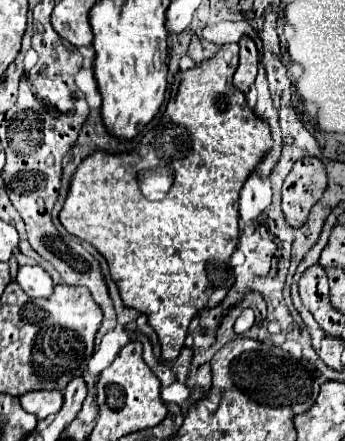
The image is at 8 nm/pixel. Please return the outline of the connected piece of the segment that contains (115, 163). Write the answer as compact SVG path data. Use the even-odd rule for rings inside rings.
M230 43L230 45L222 45L220 51L208 59L208 61L202 61L200 65L192 67L192 69L186 69L186 71L178 71L176 75L176 89L172 91L174 95L170 97L168 105L166 105L166 111L160 119L160 123L148 133L144 135L144 141L140 145L140 149L136 151L130 151L130 153L108 153L108 151L94 151L92 155L88 155L76 169L74 177L72 177L72 183L70 183L70 191L68 191L68 197L64 201L64 207L60 211L60 223L64 225L64 229L72 235L76 235L78 239L94 245L102 257L106 259L108 263L108 269L110 269L110 275L114 279L114 283L118 285L118 291L120 291L120 297L124 301L126 307L134 307L136 311L144 313L148 317L148 323L154 327L158 339L160 339L160 345L162 345L162 357L166 361L170 359L176 359L178 353L182 351L184 347L184 339L188 335L188 325L190 321L194 319L194 315L198 315L204 307L214 307L218 305L228 289L234 285L234 273L230 271L230 265L228 265L228 259L230 255L234 253L236 245L238 245L238 237L240 237L240 231L238 231L238 195L240 195L240 189L244 185L244 181L248 179L248 175L256 169L256 165L260 163L260 159L266 155L266 151L272 147L272 137L270 137L270 129L266 123L262 123L256 113L248 107L246 103L246 97L242 91L238 91L234 85L232 85L232 75L238 67L238 43ZM148 165L168 165L172 171L174 171L174 183L170 187L170 191L166 193L164 199L160 201L148 201L140 187L138 187L138 177L136 173L140 169L148 169Z

